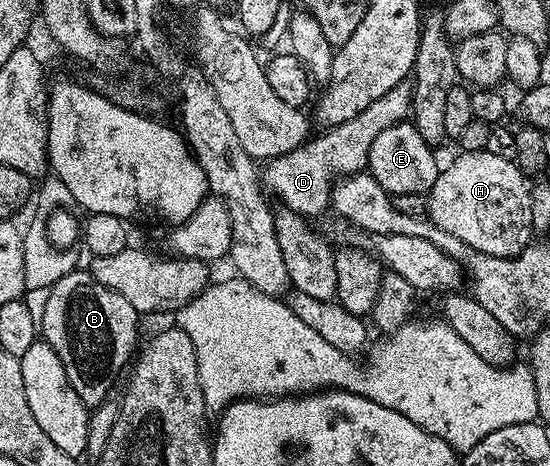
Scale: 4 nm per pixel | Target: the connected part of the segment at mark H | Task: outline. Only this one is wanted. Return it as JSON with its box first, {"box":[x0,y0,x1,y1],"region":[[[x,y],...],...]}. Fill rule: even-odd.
{"box":[426,151,532,257],"region":[[[485,151],[481,153],[463,152],[450,166],[443,168],[426,197],[428,219],[448,235],[460,239],[478,253],[493,257],[517,257],[532,241],[530,220],[530,188],[527,178],[514,161],[502,159]]]}

